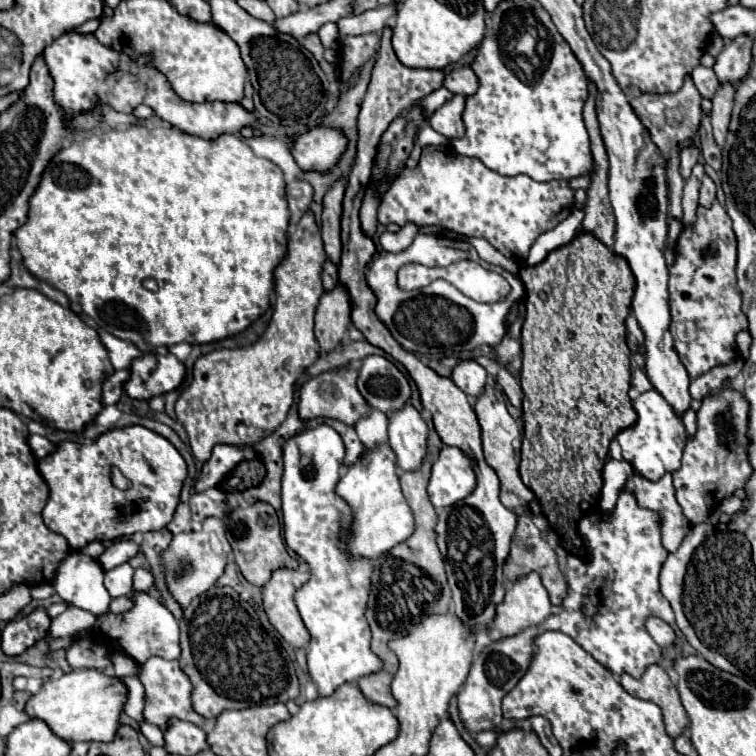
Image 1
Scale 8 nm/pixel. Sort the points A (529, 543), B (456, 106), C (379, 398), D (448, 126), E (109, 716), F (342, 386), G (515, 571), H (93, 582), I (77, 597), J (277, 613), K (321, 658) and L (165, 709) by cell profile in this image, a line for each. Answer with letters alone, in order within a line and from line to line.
A G
B D
C
E
F
H I
J
K
L

